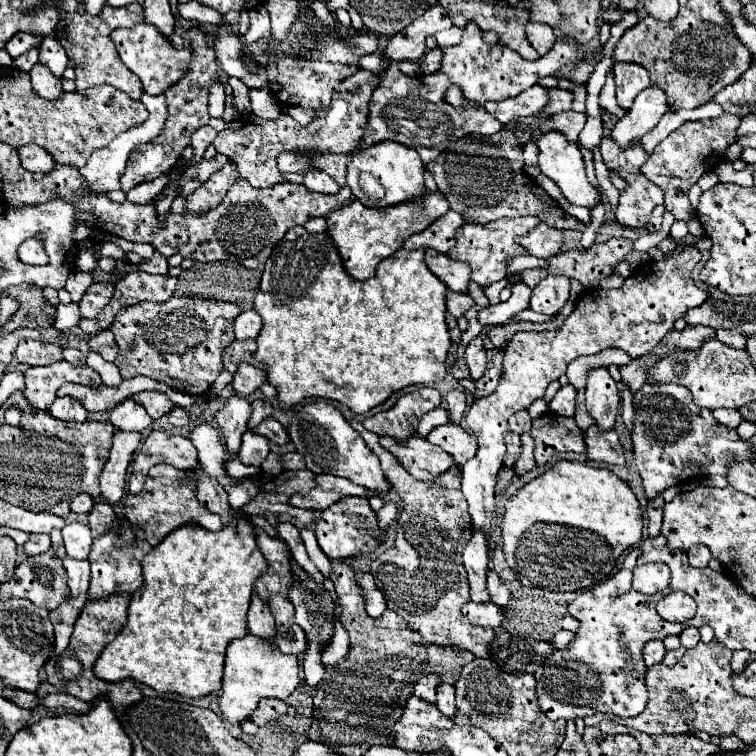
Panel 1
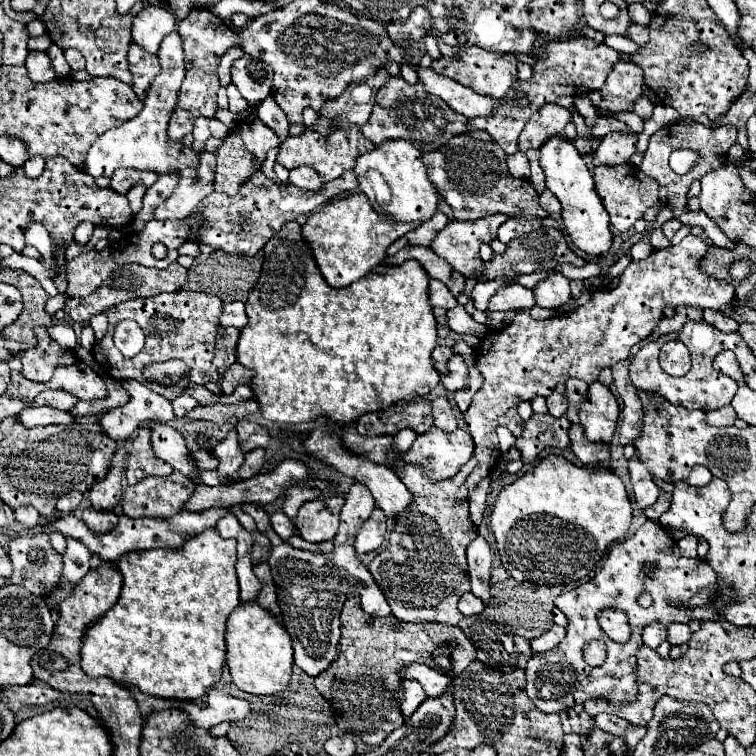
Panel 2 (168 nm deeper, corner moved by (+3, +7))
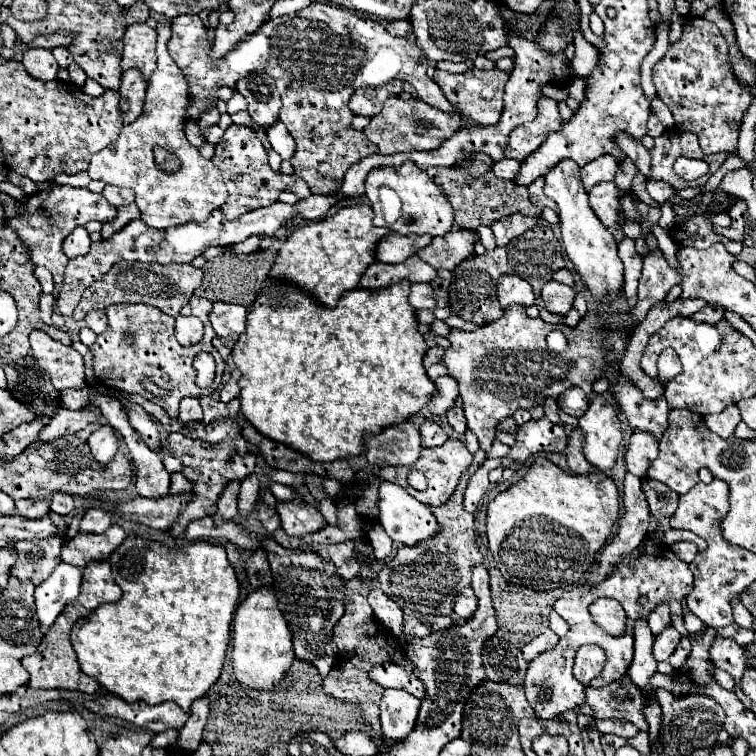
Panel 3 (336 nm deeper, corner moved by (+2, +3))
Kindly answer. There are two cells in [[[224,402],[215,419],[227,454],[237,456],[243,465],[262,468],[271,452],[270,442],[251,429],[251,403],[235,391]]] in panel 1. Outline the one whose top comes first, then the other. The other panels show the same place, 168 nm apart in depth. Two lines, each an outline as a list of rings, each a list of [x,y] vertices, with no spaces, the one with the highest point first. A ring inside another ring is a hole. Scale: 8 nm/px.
[[[233,391],[226,397],[223,409],[215,415],[216,424],[219,426],[223,446],[227,454],[237,456],[240,452],[242,438],[246,430],[251,428],[249,419],[252,413],[251,403],[244,396],[239,396]]]
[[[250,428],[246,430],[246,434],[242,438],[237,459],[240,460],[243,465],[262,468],[262,464],[265,464],[265,460],[270,452],[270,442],[266,440],[265,437],[253,433],[253,430]]]

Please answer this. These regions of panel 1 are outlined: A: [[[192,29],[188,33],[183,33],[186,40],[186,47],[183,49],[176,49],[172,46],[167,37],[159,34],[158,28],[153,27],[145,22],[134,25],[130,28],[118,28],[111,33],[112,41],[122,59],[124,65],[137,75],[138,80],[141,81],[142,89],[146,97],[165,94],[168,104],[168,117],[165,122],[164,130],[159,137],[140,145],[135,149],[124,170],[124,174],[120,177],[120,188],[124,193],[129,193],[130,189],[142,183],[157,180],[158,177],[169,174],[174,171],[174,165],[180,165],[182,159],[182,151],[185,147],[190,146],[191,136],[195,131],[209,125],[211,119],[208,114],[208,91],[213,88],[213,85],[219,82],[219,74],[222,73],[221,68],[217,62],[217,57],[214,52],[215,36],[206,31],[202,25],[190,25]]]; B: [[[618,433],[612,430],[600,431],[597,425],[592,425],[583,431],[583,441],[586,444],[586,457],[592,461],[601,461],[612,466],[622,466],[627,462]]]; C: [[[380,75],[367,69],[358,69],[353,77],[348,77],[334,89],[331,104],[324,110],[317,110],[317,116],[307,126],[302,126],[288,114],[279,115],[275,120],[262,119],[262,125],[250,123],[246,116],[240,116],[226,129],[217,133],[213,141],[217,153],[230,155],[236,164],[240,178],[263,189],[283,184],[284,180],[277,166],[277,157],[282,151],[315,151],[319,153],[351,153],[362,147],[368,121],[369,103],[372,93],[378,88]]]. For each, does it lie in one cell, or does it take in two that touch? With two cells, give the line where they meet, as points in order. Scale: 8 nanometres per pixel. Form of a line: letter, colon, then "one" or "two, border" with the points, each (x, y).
A: two, border (187, 45), (190, 49), (190, 58), (187, 63), (186, 72), (165, 93)
B: one
C: one

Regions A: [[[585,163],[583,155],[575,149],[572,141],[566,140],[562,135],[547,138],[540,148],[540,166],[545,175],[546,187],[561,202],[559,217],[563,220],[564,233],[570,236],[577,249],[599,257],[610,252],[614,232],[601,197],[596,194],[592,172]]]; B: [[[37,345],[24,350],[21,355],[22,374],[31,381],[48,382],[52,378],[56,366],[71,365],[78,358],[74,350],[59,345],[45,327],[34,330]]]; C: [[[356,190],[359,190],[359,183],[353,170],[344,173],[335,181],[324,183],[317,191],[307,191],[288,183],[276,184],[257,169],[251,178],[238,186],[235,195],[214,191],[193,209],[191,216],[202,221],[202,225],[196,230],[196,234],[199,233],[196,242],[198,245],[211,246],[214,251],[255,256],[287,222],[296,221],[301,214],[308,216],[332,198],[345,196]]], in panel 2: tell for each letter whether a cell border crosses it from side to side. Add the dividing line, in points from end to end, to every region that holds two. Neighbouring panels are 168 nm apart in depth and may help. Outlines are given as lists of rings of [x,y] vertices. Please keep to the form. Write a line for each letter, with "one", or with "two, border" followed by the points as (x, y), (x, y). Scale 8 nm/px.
A: one
B: one
C: one

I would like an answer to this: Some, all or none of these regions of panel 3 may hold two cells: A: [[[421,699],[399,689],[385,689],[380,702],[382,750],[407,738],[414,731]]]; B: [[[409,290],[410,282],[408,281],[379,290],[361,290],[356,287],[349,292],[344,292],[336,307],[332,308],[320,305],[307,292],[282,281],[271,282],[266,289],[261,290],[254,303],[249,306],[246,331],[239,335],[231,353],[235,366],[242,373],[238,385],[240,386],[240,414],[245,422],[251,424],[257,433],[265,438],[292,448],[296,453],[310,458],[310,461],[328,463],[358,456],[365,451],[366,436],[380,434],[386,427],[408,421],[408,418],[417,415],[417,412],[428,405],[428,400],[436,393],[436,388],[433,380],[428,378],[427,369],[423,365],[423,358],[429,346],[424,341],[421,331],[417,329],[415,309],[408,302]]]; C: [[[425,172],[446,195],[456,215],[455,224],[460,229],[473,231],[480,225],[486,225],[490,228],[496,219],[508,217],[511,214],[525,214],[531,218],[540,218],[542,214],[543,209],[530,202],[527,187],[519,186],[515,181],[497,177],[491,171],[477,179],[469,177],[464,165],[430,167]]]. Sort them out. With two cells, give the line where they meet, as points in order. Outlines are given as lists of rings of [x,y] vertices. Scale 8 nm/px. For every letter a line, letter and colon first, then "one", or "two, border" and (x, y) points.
A: one
B: one
C: one

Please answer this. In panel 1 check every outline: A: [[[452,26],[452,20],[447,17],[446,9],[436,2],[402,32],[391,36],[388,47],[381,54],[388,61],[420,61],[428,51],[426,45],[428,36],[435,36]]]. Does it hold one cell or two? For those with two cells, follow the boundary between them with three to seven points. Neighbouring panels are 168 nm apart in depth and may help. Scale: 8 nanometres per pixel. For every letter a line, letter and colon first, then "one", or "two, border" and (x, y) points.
A: one

